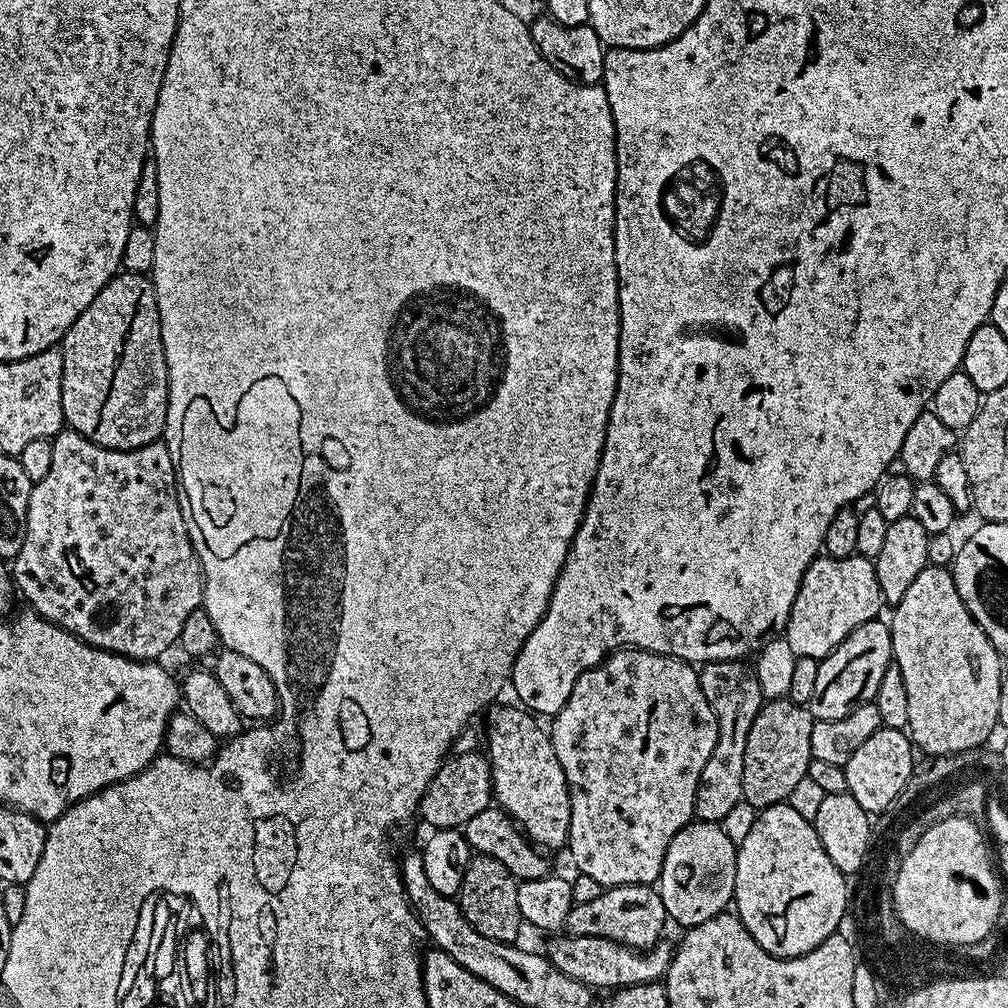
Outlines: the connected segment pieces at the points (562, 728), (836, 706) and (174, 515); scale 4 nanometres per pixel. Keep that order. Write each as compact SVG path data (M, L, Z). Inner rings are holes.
M618 648L601 664L580 675L578 682L574 682L574 690L570 690L570 698L566 698L566 706L562 706L557 716L551 717L550 724L554 754L558 758L558 766L562 766L562 774L566 774L570 794L570 830L566 848L572 851L572 860L577 868L575 871L610 888L617 888L619 884L655 885L660 879L662 862L666 858L666 846L670 846L674 834L692 823L696 815L698 778L702 778L702 766L706 766L718 742L718 722L710 702L706 702L706 694L702 694L699 671L689 661L676 656L663 656L641 648Z
M883 619L862 622L830 654L815 665L816 673L812 676L812 693L806 699L806 707L813 720L833 720L846 718L850 710L858 710L858 706L871 704L878 694L878 685L882 682L882 674L886 674L886 666L894 663L892 659L892 630Z
M61 430L52 440L52 449L54 458L50 461L50 470L46 478L35 481L32 486L30 506L26 514L26 542L22 542L22 550L18 550L15 560L10 564L10 575L15 591L19 595L21 592L28 599L27 607L47 620L49 625L74 634L90 646L119 656L128 656L132 660L155 661L171 644L173 647L179 641L186 617L194 614L194 610L201 607L204 602L204 571L198 554L190 542L190 534L184 521L184 506L178 487L176 461L172 459L168 445L164 442L132 448L128 452L119 452L113 448L98 446L82 434L71 430Z

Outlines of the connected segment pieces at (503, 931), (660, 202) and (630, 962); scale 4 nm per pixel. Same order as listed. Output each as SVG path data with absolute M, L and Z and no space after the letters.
M473 855L464 871L458 903L466 922L470 922L478 934L486 934L486 938L494 938L499 944L515 941L522 927L518 910L518 881L506 866L502 866L502 862L489 856Z
M704 156L684 160L684 164L660 184L656 208L660 208L660 220L668 224L668 232L680 240L680 244L676 244L680 256L684 256L688 248L704 248L704 244L712 240L712 232L716 232L716 224L720 224L720 212L716 212L716 184L724 184L724 172L720 172L712 160L704 160Z
M556 934L549 940L552 941L542 948L543 955L548 957L548 961L562 974L566 974L566 978L574 978L574 982L582 982L591 990L615 990L629 988L635 984L654 984L663 981L674 951L673 945L668 945L667 942L655 944L653 948L637 950L597 936Z

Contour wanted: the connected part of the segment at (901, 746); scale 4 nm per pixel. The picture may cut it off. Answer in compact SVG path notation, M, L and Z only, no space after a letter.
M880 727L850 758L844 766L846 786L854 798L858 798L858 806L869 814L879 814L889 811L895 805L896 799L902 794L907 779L910 778L914 763L914 745L907 731L898 728Z

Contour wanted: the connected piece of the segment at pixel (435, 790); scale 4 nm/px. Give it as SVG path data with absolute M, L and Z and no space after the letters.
M483 751L467 752L445 759L434 774L430 786L426 786L424 797L420 799L419 819L429 824L429 829L460 828L474 814L482 814L493 803L492 766Z

